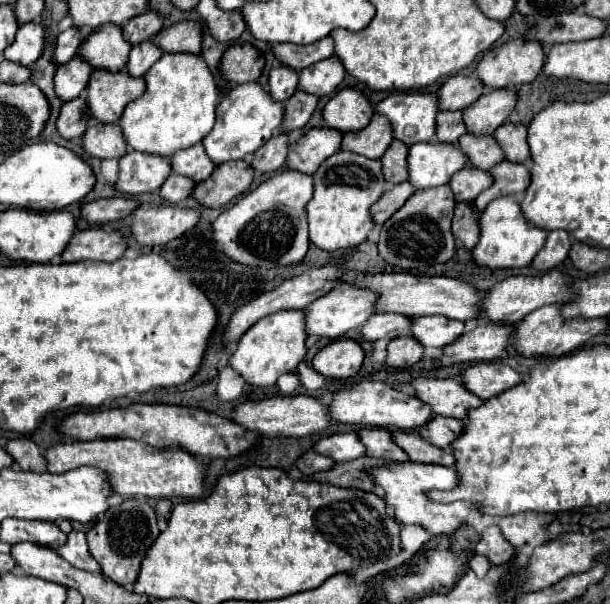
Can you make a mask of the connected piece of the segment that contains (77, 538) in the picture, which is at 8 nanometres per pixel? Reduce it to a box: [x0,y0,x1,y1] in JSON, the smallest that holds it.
[56,530,100,572]

